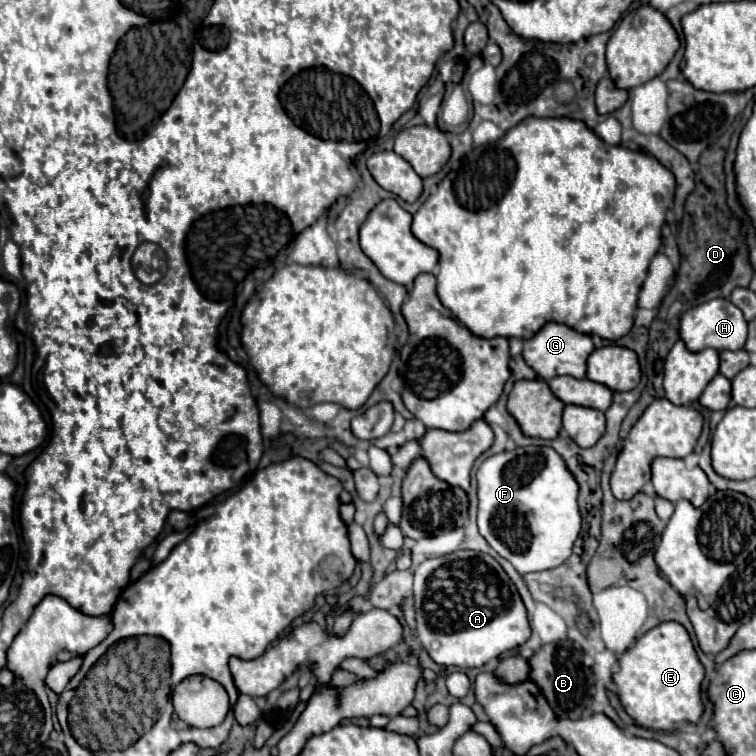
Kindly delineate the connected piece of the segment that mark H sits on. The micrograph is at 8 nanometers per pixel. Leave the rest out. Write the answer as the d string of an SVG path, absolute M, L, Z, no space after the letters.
M711 299L707 303L701 303L681 317L681 339L691 351L701 351L705 347L713 347L717 351L723 349L743 349L747 339L747 321L739 307L735 307L727 299Z

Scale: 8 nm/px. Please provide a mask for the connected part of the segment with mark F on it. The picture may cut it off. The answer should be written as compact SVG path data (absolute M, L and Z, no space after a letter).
M527 445L517 447L513 451L503 451L499 455L491 455L477 469L477 483L479 483L477 491L479 533L521 575L527 575L531 571L553 569L571 555L573 541L581 529L581 513L577 505L579 485L575 483L575 477L571 475L571 471L567 471L563 457L555 449L545 445Z

